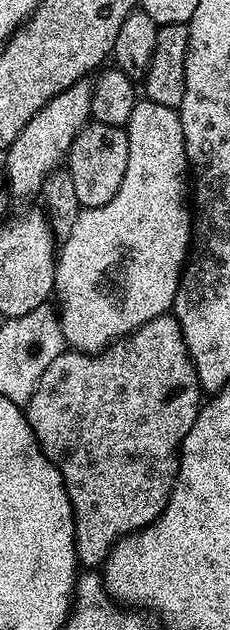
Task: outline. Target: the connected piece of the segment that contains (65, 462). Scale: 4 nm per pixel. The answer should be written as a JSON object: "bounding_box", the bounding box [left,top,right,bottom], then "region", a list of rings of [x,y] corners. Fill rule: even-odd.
{"bounding_box":[27,314,203,570],"region":[[[166,314],[147,322],[142,328],[132,332],[130,336],[126,336],[124,340],[110,344],[104,352],[90,354],[66,350],[59,358],[55,358],[55,362],[51,362],[51,366],[47,366],[43,378],[39,378],[39,386],[35,390],[35,394],[28,402],[27,415],[31,430],[43,450],[43,454],[57,467],[65,483],[65,489],[73,507],[78,565],[89,570],[100,569],[108,558],[109,551],[122,536],[128,536],[131,532],[145,528],[152,520],[161,515],[173,493],[173,483],[177,480],[177,471],[181,465],[181,444],[185,441],[185,435],[191,430],[198,412],[203,407],[201,396],[203,397],[203,389],[197,383],[197,371],[193,360],[189,357],[177,317],[172,314]]]}

